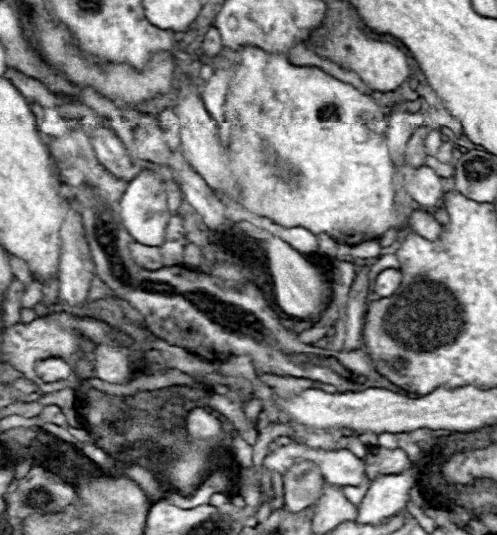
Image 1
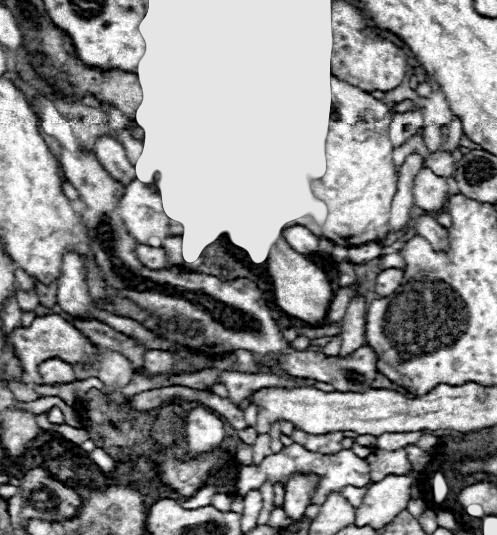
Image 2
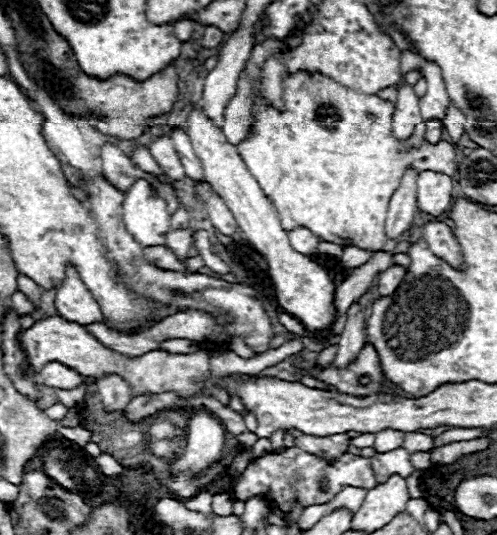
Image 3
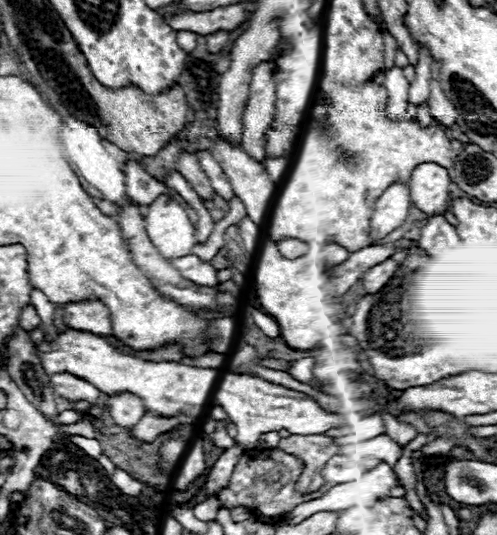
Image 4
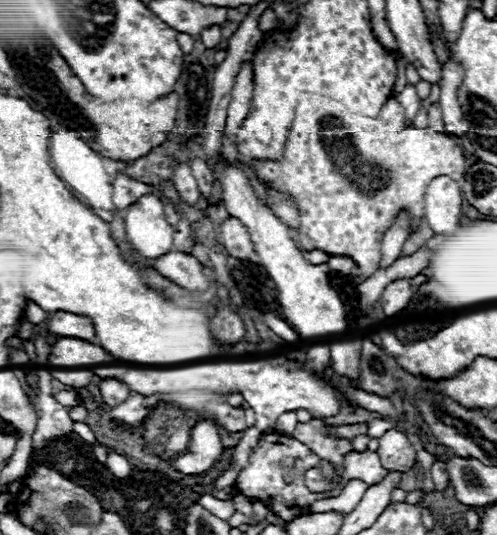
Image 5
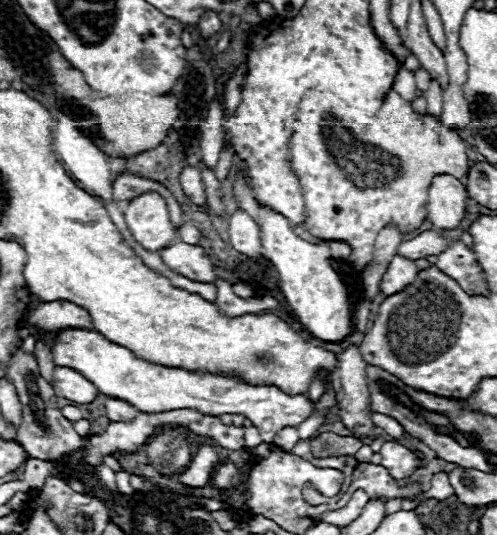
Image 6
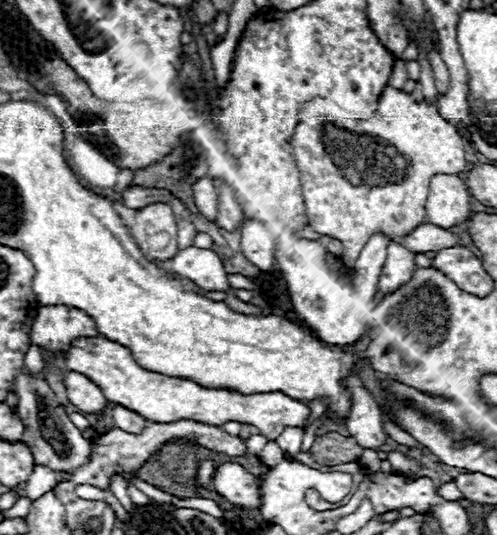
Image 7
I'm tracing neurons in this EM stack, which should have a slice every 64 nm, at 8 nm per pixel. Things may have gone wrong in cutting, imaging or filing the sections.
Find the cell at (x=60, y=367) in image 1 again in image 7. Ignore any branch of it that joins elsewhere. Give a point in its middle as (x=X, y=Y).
(x=81, y=392)

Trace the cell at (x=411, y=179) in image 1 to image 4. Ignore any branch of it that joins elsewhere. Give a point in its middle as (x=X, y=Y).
(x=429, y=184)

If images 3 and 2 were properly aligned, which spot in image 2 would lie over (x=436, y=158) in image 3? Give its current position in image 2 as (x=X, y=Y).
(x=436, y=158)

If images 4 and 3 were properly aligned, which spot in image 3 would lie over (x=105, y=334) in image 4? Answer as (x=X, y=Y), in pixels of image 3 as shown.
(x=92, y=326)

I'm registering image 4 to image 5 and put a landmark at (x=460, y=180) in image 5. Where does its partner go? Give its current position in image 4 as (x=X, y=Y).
(x=452, y=167)

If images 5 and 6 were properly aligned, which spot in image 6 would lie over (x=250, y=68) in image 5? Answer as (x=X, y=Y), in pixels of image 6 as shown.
(x=249, y=61)

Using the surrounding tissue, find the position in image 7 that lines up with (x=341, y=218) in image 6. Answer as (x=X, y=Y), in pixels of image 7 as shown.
(x=336, y=213)

